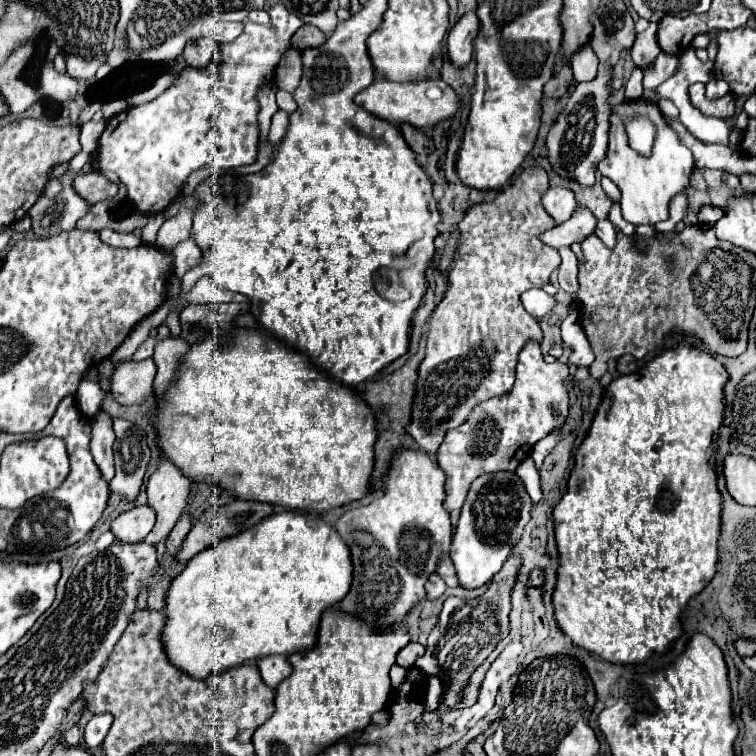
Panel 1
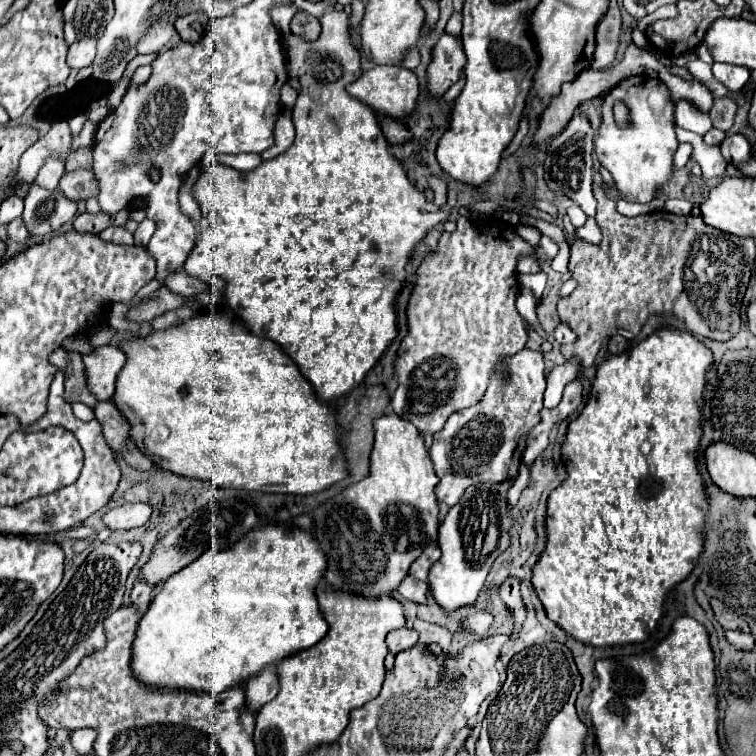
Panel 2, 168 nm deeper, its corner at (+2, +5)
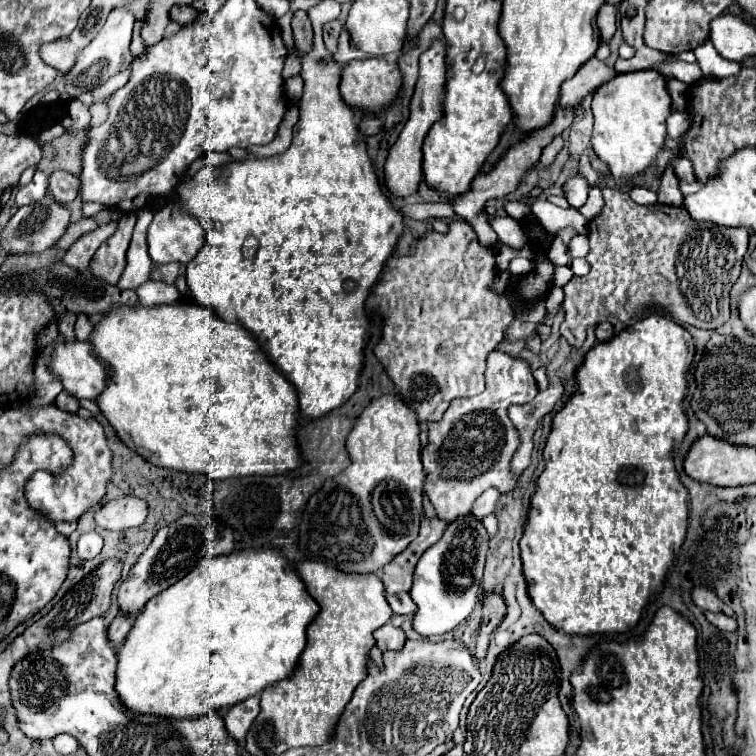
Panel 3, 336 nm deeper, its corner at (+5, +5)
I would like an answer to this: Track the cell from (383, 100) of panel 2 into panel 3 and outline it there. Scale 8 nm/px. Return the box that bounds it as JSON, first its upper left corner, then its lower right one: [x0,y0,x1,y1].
[340,58,402,112]

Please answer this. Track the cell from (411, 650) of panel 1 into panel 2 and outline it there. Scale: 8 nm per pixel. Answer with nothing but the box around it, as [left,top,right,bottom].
[387,628,417,654]

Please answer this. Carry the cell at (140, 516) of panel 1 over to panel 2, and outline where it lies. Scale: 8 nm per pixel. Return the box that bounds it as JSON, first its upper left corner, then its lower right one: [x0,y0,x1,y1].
[103,502,151,530]

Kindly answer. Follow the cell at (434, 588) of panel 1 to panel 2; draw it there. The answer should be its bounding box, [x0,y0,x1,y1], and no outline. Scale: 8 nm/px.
[397,576,429,604]

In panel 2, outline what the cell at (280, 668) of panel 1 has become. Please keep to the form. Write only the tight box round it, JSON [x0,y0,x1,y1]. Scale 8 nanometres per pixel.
[245,666,277,712]

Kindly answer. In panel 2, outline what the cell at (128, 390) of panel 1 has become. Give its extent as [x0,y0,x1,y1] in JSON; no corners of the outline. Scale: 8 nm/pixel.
[83,346,127,400]

